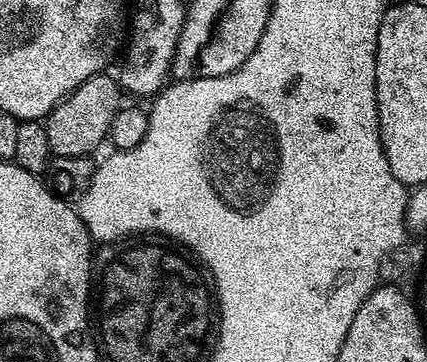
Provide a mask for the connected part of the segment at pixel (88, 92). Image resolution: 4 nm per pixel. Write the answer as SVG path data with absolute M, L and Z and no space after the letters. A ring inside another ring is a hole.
M103 72L84 80L80 88L73 90L44 119L51 155L80 156L81 158L93 155L95 153L93 150L101 142L105 143L109 139L112 120L123 101L121 98L124 98L124 94L113 73Z

